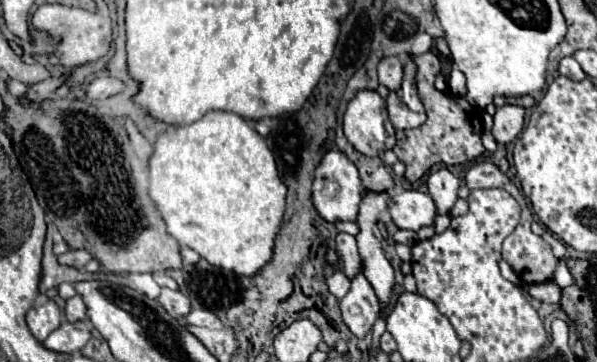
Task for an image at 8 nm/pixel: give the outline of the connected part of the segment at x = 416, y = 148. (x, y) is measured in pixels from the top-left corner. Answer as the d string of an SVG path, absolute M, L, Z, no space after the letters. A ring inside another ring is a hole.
M427 52L413 58L413 62L417 66L415 86L423 106L427 108L427 120L419 128L397 132L397 146L393 148L397 158L407 166L405 178L409 182L421 180L433 164L455 166L455 164L463 164L473 158L479 158L485 152L481 142L481 134L483 134L481 112L473 108L465 98L447 96L433 86L433 78L437 76L437 54Z

